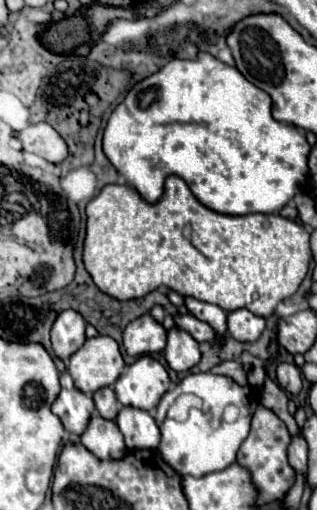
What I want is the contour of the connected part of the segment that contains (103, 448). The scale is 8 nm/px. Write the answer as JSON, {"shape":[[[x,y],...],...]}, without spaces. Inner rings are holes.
{"shape":[[[94,414],[90,418],[90,424],[82,434],[82,444],[102,460],[120,458],[124,456],[124,452],[128,452],[124,436],[120,436],[120,428],[116,426],[116,422],[104,420],[100,414]]]}

